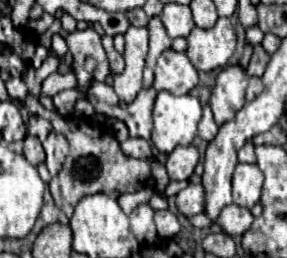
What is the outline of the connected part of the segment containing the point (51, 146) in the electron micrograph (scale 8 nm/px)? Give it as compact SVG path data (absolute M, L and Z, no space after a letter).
M52 131L42 146L46 154L45 165L48 167L50 175L54 175L60 171L66 155L68 155L68 141L64 135Z

